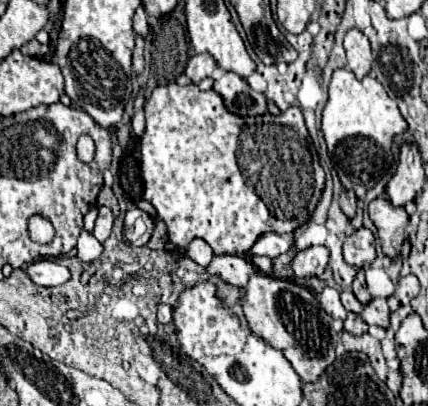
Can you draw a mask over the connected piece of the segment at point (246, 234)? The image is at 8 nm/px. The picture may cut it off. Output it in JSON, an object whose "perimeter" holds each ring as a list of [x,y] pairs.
{"perimeter":[[[166,84],[166,86],[156,86],[154,90],[152,90],[152,96],[150,96],[150,100],[146,102],[146,106],[144,106],[144,114],[146,114],[146,134],[142,136],[142,140],[140,140],[140,154],[142,154],[142,180],[144,180],[144,198],[148,200],[148,202],[152,202],[154,204],[154,208],[156,208],[156,212],[158,212],[158,216],[166,222],[166,226],[168,226],[168,240],[170,242],[174,242],[176,244],[176,250],[182,254],[184,250],[186,250],[186,246],[188,246],[188,242],[190,240],[194,240],[194,238],[204,238],[210,246],[212,246],[212,250],[214,250],[214,254],[238,254],[238,256],[246,256],[248,254],[248,250],[252,248],[252,244],[258,240],[258,236],[260,234],[264,234],[264,232],[276,232],[276,234],[290,234],[290,232],[294,232],[300,224],[304,224],[306,220],[308,220],[308,216],[312,214],[312,204],[310,204],[310,200],[306,200],[306,208],[304,210],[296,210],[294,208],[294,212],[290,212],[290,216],[288,218],[274,218],[274,214],[268,210],[268,206],[266,206],[266,202],[260,198],[260,194],[256,192],[256,190],[252,190],[252,188],[248,188],[248,184],[244,182],[244,178],[242,178],[242,172],[240,172],[240,168],[238,168],[238,162],[236,162],[236,148],[238,148],[238,136],[240,136],[240,130],[242,130],[242,126],[244,126],[244,120],[246,122],[250,122],[250,118],[254,120],[254,118],[260,118],[260,116],[256,117],[248,117],[248,118],[240,118],[240,116],[234,116],[234,114],[230,114],[226,108],[224,108],[224,102],[222,102],[222,98],[214,92],[214,90],[208,90],[208,92],[202,92],[196,84],[188,84],[188,86],[178,86],[178,84]]]}

